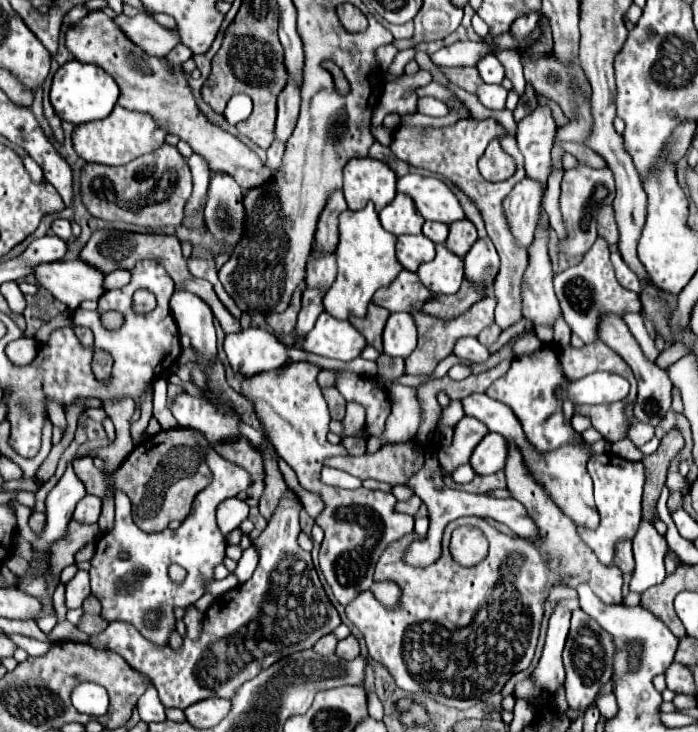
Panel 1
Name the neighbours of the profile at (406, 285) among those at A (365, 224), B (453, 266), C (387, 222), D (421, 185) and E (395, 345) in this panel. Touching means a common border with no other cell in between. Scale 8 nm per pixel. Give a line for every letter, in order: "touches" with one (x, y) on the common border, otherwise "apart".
A: touches (387, 285)
B: touches (424, 284)
C: apart
D: apart
E: touches (401, 311)

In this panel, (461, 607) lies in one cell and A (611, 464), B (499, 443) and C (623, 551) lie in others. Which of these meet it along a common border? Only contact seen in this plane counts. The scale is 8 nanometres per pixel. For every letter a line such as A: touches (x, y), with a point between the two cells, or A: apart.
A: touches (591, 549)
B: touches (507, 455)
C: touches (618, 567)

